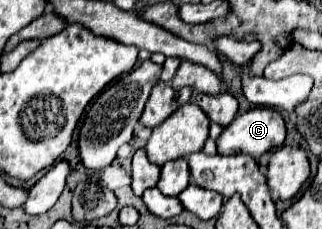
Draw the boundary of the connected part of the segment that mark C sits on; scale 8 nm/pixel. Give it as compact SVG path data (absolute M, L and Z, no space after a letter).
M251 108L237 116L217 138L219 154L249 154L259 158L271 148L279 148L287 136L287 126L275 108Z

